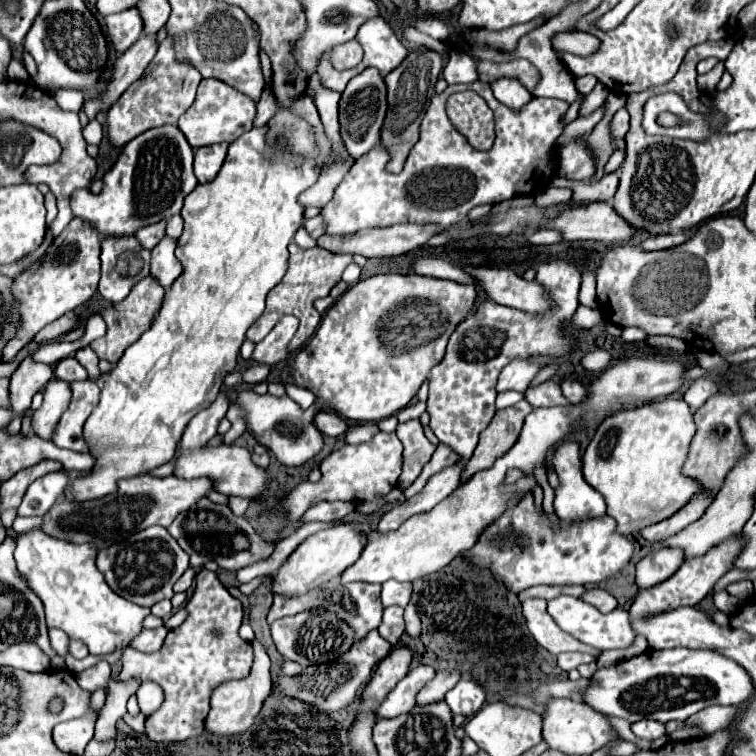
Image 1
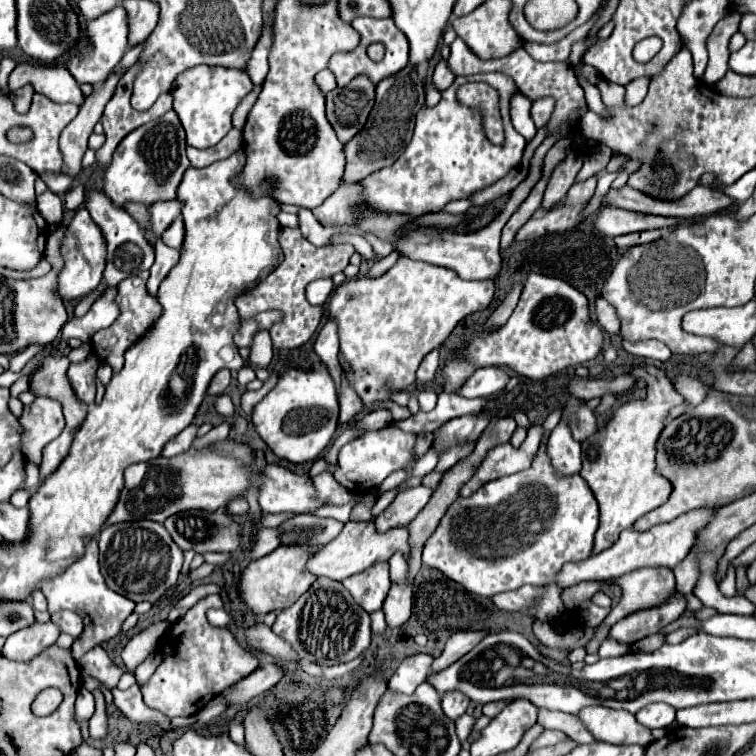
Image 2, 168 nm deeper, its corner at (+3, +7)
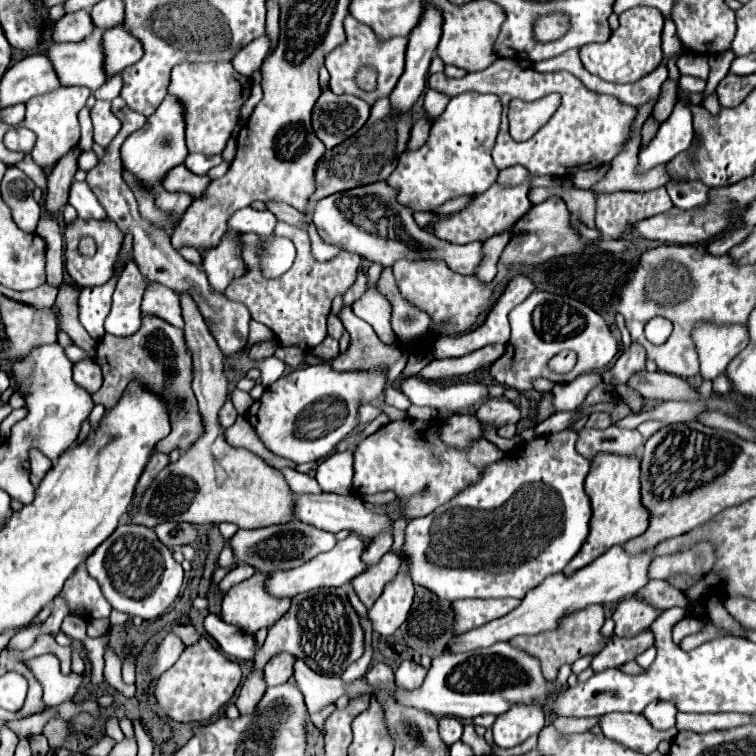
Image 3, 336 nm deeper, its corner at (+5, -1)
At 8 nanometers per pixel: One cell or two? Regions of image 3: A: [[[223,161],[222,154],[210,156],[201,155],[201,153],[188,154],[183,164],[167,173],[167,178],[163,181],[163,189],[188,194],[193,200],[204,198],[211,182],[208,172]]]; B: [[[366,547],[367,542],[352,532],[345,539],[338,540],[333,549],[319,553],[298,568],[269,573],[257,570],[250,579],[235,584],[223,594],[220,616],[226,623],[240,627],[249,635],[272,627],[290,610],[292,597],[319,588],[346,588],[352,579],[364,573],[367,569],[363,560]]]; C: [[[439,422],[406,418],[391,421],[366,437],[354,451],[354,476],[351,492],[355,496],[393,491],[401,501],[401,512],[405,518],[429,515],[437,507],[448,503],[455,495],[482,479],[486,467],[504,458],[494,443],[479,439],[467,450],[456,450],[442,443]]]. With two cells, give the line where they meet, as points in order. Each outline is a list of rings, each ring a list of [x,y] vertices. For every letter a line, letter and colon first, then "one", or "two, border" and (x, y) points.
A: two, border (183, 164), (196, 174), (207, 174)
B: two, border (271, 572), (265, 582), (265, 587), (276, 596), (289, 596), (291, 598)
C: one

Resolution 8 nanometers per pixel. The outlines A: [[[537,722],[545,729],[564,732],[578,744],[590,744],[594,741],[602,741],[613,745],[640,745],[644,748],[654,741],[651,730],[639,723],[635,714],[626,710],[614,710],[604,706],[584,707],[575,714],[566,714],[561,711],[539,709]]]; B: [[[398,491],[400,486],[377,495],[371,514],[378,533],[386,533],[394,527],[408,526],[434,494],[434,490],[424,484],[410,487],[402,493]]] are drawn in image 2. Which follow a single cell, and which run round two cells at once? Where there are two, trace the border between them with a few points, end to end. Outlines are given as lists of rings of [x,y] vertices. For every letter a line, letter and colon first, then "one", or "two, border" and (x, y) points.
A: two, border (577, 715), (586, 728), (595, 740)
B: two, border (398, 493), (393, 501), (373, 518)

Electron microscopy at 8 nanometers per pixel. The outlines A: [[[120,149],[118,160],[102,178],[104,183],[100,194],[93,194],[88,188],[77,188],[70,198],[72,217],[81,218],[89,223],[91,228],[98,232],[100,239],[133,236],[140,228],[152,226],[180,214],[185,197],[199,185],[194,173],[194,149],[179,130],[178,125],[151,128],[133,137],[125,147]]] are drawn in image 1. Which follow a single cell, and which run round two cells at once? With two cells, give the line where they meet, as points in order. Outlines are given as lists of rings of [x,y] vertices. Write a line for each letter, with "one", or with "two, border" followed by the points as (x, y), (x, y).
A: one

